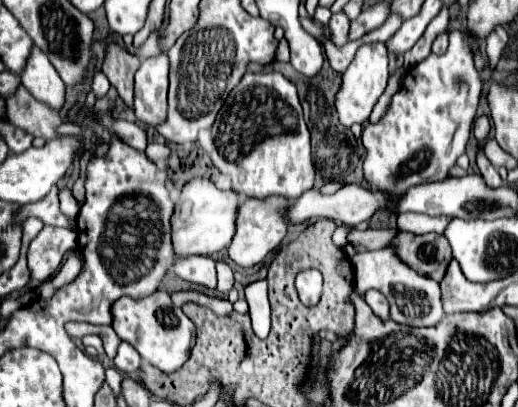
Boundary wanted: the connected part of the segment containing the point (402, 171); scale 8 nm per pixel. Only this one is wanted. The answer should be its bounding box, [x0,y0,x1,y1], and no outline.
[362,32,482,196]

